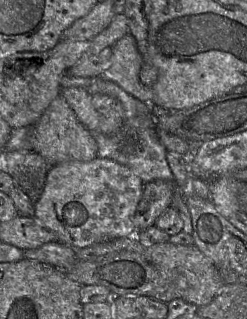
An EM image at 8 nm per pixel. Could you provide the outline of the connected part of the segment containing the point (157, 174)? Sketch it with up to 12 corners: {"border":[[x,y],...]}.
{"border":[[101,76],[91,94],[116,98],[124,124],[92,133],[97,156],[128,167],[143,183],[174,181],[151,106]]}

